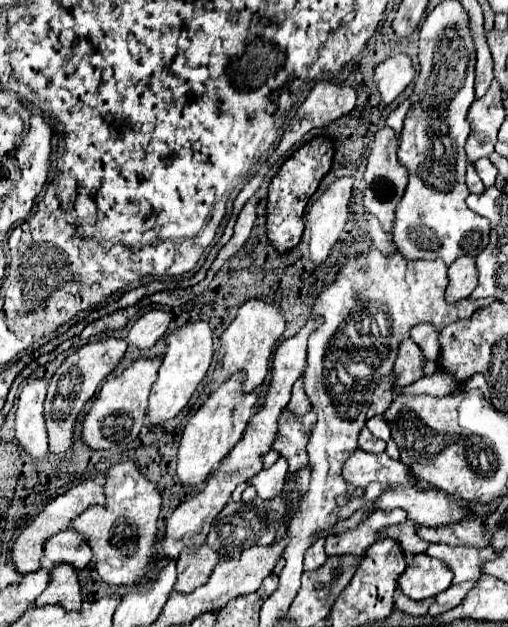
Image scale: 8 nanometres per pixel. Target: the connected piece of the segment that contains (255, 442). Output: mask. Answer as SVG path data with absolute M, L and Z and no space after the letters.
M308 319L308 323L298 331L298 335L294 335L292 339L282 341L278 345L278 349L274 353L274 359L272 359L272 379L268 383L264 399L258 405L256 415L252 415L252 419L248 423L248 429L246 429L244 437L240 439L240 443L236 443L236 447L230 451L230 455L226 459L222 459L218 469L210 475L210 479L206 481L204 491L194 495L194 499L186 499L184 503L180 503L178 509L172 513L172 517L166 521L166 537L162 541L162 549L164 549L166 557L176 559L186 545L192 545L192 547L202 545L206 541L212 519L226 507L226 503L230 501L232 491L238 485L248 483L258 471L262 471L262 455L270 451L270 445L272 445L272 441L276 437L276 431L278 431L276 421L278 421L282 409L290 401L292 385L300 379L300 375L306 367L306 343L308 343L308 337L314 331L314 327L318 327L318 321Z

